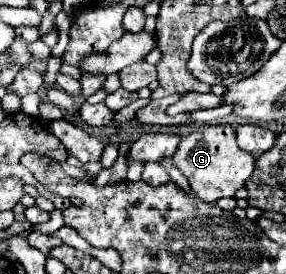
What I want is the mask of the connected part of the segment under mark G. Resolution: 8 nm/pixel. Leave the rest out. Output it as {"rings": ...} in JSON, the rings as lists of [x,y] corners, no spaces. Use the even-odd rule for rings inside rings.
{"rings":[[[206,126],[182,136],[176,154],[172,154],[172,162],[188,178],[192,190],[204,202],[234,196],[254,172],[254,158],[238,148],[236,132],[230,126]]]}

